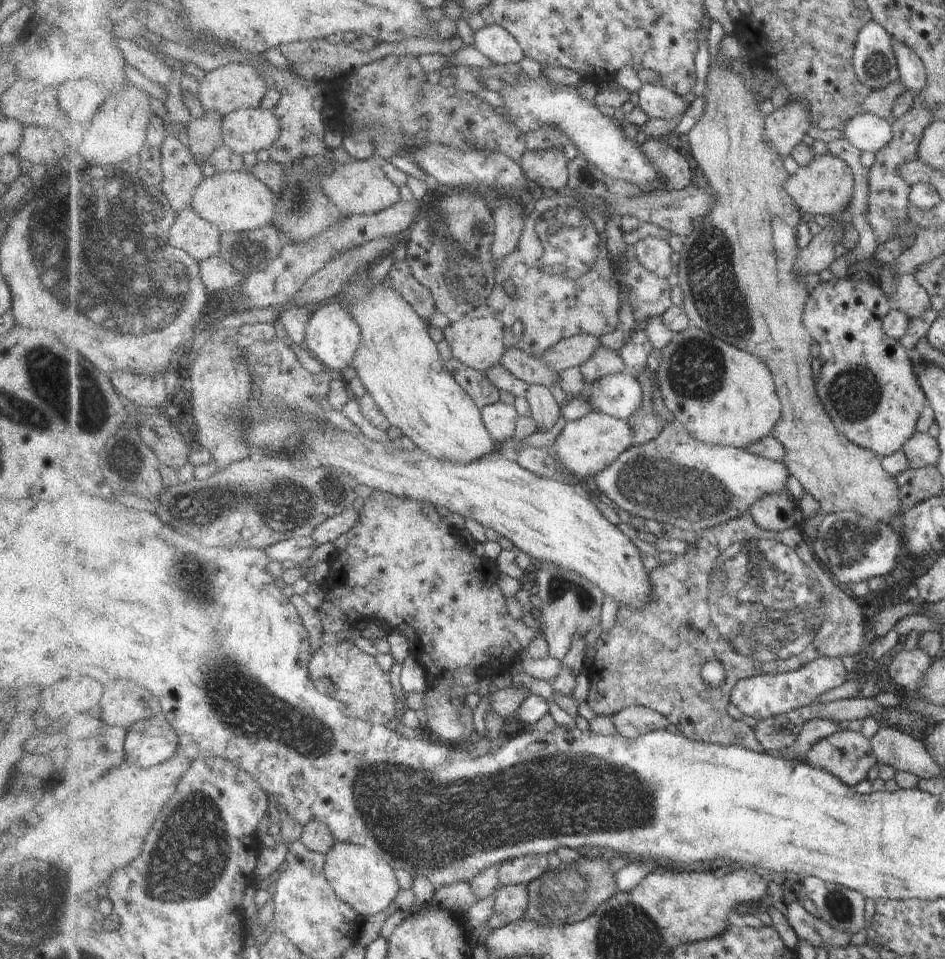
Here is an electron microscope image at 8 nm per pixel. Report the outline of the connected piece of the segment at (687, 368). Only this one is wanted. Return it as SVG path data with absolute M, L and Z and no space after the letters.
M700 328L678 332L662 353L659 387L665 404L704 444L747 449L774 434L783 416L783 401L770 366Z

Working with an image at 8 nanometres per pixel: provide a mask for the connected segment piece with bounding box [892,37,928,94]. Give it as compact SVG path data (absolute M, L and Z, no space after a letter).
M892 37L896 54L896 61L899 68L899 83L913 94L922 92L928 84L928 78L924 69L924 64L920 62L919 56L912 52L911 48L900 44Z

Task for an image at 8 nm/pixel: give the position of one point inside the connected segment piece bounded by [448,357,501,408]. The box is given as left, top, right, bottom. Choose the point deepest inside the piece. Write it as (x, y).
(485, 393)

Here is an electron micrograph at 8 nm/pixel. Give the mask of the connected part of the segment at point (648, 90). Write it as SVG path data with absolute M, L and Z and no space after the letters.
M644 83L635 95L637 104L650 120L674 120L680 116L684 117L692 106L686 98L660 84Z

